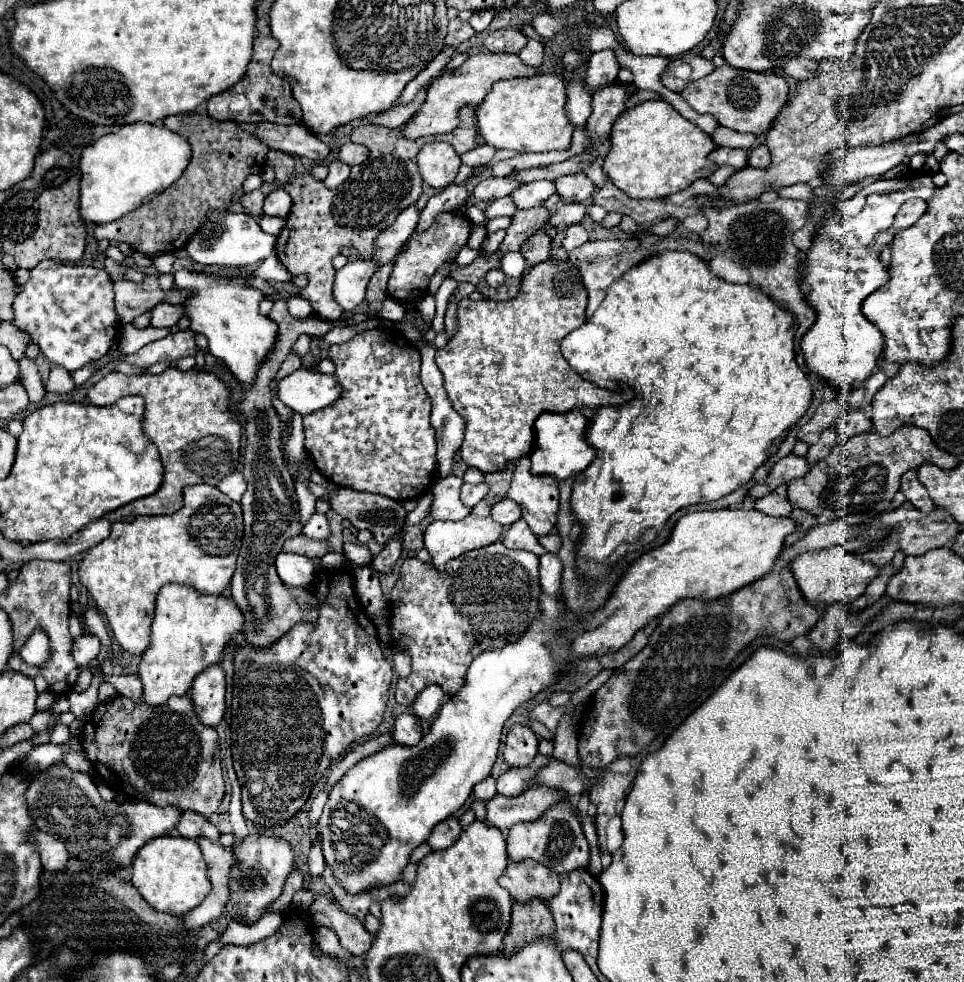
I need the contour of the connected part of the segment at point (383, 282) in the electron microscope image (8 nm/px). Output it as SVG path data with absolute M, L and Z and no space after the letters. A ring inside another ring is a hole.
M393 264L383 266L379 272L373 274L373 278L369 280L369 286L367 286L367 294L365 294L367 302L383 302L383 300L387 300L387 280L389 280L391 270L393 270Z

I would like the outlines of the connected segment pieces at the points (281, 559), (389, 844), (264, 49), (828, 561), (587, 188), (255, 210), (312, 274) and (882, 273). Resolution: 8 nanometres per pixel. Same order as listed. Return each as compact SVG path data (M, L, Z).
M279 552L275 566L277 566L279 578L287 586L311 588L315 580L315 572L321 568L321 560L293 554L293 552Z
M721 508L721 510L685 514L675 524L669 542L637 558L631 564L631 568L625 572L621 582L617 584L609 602L593 618L589 618L589 622L583 624L575 622L575 616L565 614L561 610L559 604L561 562L555 554L549 552L543 554L539 558L541 562L539 574L541 574L541 590L543 590L539 598L541 602L539 622L535 622L517 644L507 644L499 650L481 652L477 658L473 658L467 670L467 682L463 690L441 706L435 722L431 724L429 734L423 736L419 744L403 746L393 742L385 746L383 750L351 766L329 792L317 828L323 840L325 862L333 868L337 880L353 894L367 888L389 886L401 880L401 870L407 866L413 848L425 842L425 838L429 836L429 832L437 822L457 812L469 798L473 786L489 776L491 766L497 758L503 724L519 704L533 698L537 692L541 692L543 688L555 682L555 674L559 676L561 672L561 660L571 664L573 660L579 660L579 656L587 658L597 654L597 650L601 648L619 650L623 644L631 640L637 628L643 628L649 620L661 616L679 598L691 596L691 598L713 600L713 598L727 596L743 588L745 584L755 582L757 578L771 572L777 556L783 552L785 536L795 530L799 530L799 524L791 516L775 518L753 508L751 510Z
M255 36L253 50L255 50L253 60L251 60L243 80L239 84L235 84L233 88L213 96L207 102L209 116L213 116L215 120L233 120L237 124L243 124L243 122L259 124L261 120L277 122L277 124L297 124L297 122L301 122L301 108L291 96L289 84L283 78L275 76L273 70L271 70L271 60L277 52L275 40L271 36Z
M831 546L831 548L821 548L821 550L811 550L805 554L799 554L791 564L789 564L799 590L811 604L831 604L831 602L853 602L857 596L865 592L865 586L879 574L879 566L867 564L857 554L849 554L841 546Z
M583 172L571 174L571 176L561 176L559 180L555 180L555 186L557 186L557 194L565 202L585 202L597 190L597 186Z
M276 182L264 184L259 190L253 190L253 192L249 192L249 194L243 194L243 196L239 198L239 202L243 204L243 208L245 208L247 214L259 218L259 216L263 216L263 200L265 200L265 196L278 188L280 188L280 186L277 185Z
M375 124L357 126L349 138L351 142L367 146L369 158L367 162L353 166L349 180L335 190L329 190L311 174L297 174L283 184L283 190L287 190L293 198L293 208L287 216L287 226L277 236L275 254L291 278L301 274L307 276L307 286L293 286L285 290L289 290L289 294L303 294L321 320L335 322L343 314L333 298L333 258L339 254L339 248L351 246L365 260L371 258L375 236L387 228L405 208L415 204L421 194L423 180L419 176L415 156L431 138L427 136L419 140L407 140L401 132L403 128L391 130Z
M921 174L919 188L869 194L867 204L857 216L843 216L839 210L829 212L823 218L823 226L817 228L813 244L805 252L803 284L809 286L805 300L815 310L817 318L803 336L801 348L809 370L833 382L839 392L847 392L855 388L857 382L869 378L883 354L883 334L861 312L861 302L891 278L889 268L881 262L881 254L875 252L871 244L879 232L891 228L903 202L911 198L929 200L933 194L935 184L931 176Z

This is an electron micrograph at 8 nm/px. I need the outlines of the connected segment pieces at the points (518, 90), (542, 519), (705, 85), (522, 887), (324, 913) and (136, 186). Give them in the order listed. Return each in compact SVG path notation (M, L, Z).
M557 74L531 78L509 78L493 84L489 96L477 106L477 132L481 140L497 150L551 152L567 150L573 126L565 118L565 80Z
M529 456L517 460L507 498L519 504L521 518L537 536L553 530L559 508L557 480L551 480L551 476L531 476Z
M723 64L705 78L689 82L679 94L695 112L713 114L721 126L759 136L767 132L779 108L789 100L789 86L783 76L769 72L743 72L739 68Z
M509 860L499 884L509 890L513 900L527 902L531 898L541 898L547 902L559 892L559 874L535 860L521 860L521 864Z
M319 894L315 902L309 906L311 918L317 926L331 928L337 936L341 946L351 952L353 956L361 956L371 946L371 936L365 930L363 922L351 914L347 914L331 894Z
M135 122L123 126L117 134L101 136L81 152L81 196L79 214L85 222L113 222L131 210L137 210L153 196L167 190L185 170L191 148L185 138L169 132L161 124Z

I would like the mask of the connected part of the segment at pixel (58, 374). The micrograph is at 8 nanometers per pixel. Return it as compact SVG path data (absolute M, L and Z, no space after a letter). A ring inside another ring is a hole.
M54 365L45 388L47 388L49 392L71 392L71 390L75 388L75 382L73 382L73 378L69 376L68 371L61 366Z

